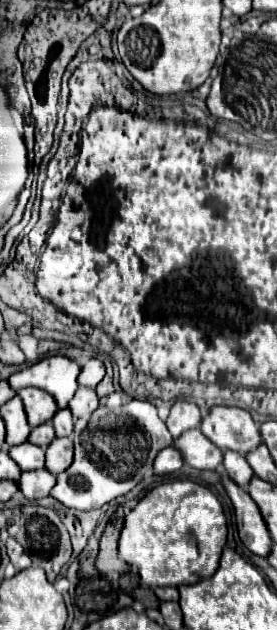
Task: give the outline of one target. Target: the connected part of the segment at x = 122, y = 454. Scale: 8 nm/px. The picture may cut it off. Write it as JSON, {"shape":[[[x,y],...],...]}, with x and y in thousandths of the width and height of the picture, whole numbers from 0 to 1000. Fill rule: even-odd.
{"shape":[[[480,633],[422,649],[350,649],[321,665],[278,665],[264,684],[271,732],[256,741],[206,754],[206,770],[184,789],[235,805],[321,811],[466,783],[545,744],[567,719],[625,703],[603,675],[574,665],[567,646],[538,637]],[[495,659],[495,668],[451,662]]]}

